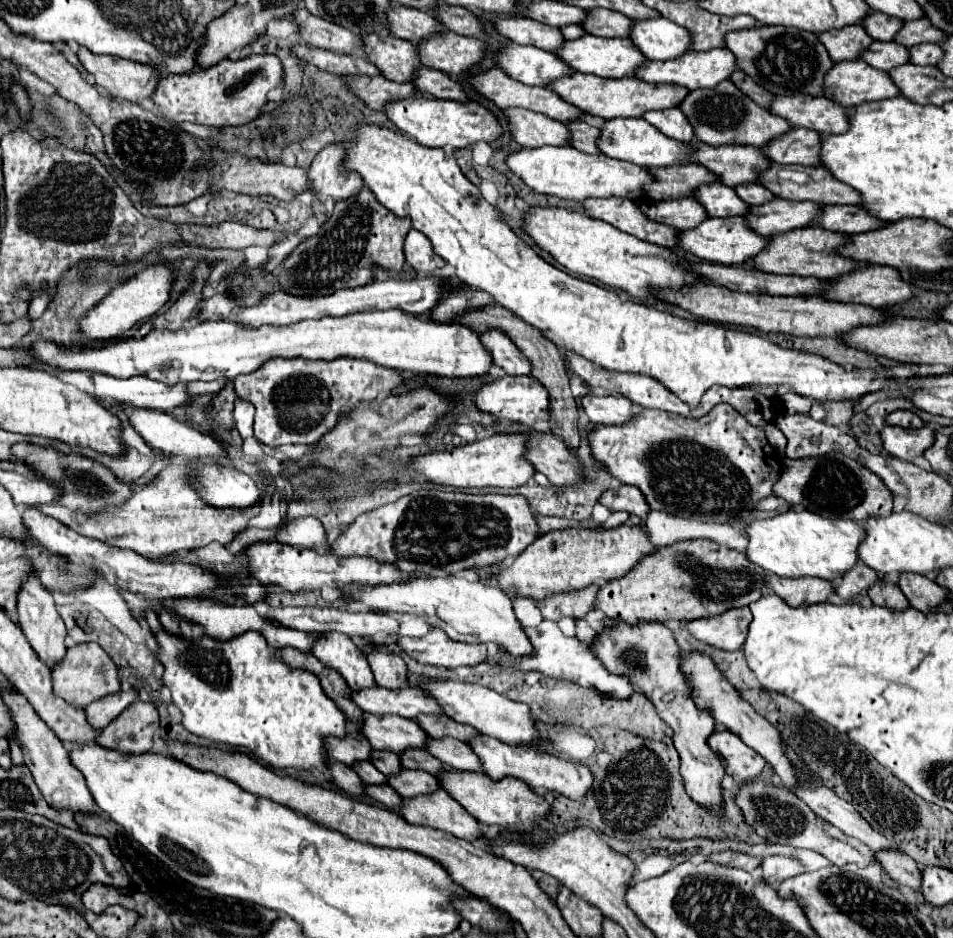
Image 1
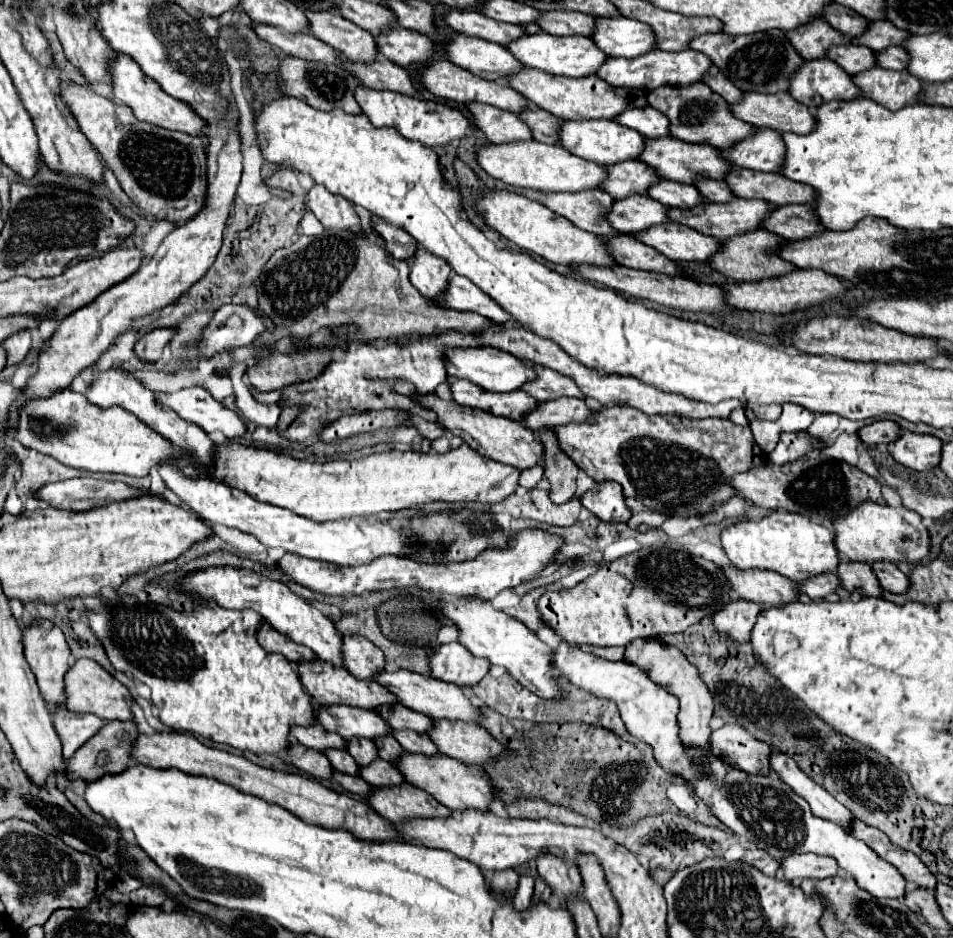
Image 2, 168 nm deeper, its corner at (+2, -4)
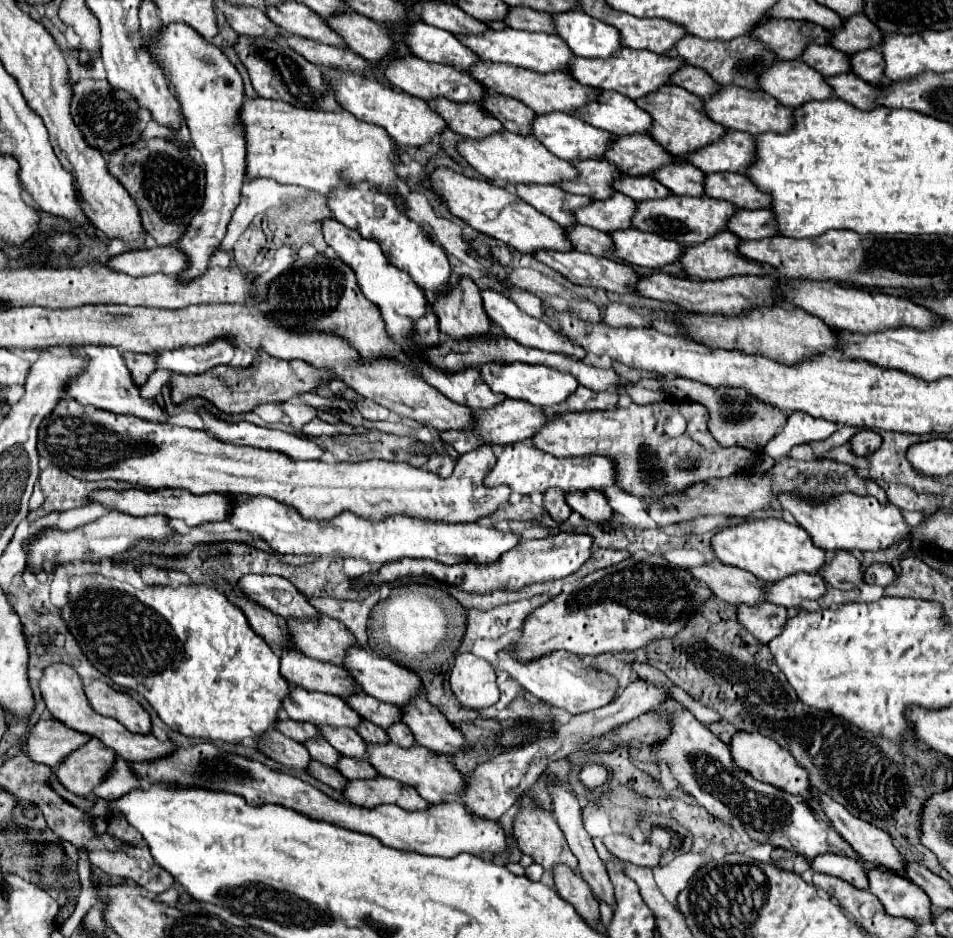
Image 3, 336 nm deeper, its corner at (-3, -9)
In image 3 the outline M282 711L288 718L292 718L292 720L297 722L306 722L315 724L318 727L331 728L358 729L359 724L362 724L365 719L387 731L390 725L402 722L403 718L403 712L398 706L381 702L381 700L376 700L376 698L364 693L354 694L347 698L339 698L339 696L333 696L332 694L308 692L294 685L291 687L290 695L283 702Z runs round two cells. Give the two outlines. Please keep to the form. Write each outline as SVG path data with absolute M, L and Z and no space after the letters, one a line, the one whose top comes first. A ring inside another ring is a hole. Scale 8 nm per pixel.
M294 685L283 702L282 711L292 720L315 724L318 727L358 729L364 720L344 698L308 692Z
M364 693L354 694L344 699L363 719L385 731L390 728L390 725L402 722L403 712L394 704L381 702Z

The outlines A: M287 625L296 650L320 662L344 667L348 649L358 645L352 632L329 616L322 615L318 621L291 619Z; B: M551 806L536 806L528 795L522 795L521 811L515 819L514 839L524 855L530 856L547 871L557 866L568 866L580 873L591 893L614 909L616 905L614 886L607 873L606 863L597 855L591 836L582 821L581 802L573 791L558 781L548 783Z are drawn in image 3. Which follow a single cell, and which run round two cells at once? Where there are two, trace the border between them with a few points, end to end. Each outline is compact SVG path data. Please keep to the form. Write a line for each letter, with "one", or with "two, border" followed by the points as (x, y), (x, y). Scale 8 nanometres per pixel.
A: one
B: two, border (550, 807), (569, 850), (577, 860), (577, 869)

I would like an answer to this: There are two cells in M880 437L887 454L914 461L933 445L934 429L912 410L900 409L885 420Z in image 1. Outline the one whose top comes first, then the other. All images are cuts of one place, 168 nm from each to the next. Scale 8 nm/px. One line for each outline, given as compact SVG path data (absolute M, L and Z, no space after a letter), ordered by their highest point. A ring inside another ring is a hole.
M900 409L890 413L885 420L885 424L897 425L904 429L922 429L927 423L917 413L912 410Z
M888 424L883 426L880 437L885 452L903 461L914 461L933 445L934 429L930 426L922 429L904 429Z

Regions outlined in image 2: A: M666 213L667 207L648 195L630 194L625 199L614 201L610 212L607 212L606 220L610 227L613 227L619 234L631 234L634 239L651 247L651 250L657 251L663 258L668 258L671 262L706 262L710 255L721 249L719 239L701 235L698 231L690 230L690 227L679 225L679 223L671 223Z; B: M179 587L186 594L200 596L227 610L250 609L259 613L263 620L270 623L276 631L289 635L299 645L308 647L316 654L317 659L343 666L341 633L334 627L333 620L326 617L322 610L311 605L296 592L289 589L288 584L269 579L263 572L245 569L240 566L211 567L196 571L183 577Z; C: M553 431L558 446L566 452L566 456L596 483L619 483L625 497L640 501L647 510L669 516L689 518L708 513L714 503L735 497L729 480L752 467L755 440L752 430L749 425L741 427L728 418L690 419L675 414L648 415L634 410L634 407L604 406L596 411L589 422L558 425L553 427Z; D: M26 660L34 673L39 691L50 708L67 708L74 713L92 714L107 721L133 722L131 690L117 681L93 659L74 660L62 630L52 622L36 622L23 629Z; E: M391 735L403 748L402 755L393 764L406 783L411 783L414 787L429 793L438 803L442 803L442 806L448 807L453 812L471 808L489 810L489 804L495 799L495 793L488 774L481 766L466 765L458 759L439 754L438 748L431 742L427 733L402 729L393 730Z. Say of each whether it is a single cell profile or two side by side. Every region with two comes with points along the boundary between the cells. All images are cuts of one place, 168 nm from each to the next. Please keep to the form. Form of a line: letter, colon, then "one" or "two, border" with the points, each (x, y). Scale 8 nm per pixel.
A: two, border (668, 222), (652, 224), (643, 230), (638, 230), (631, 234)
B: one
C: one
D: two, border (73, 661), (63, 679), (67, 707)
E: two, border (403, 751), (422, 752), (429, 755), (439, 754)

